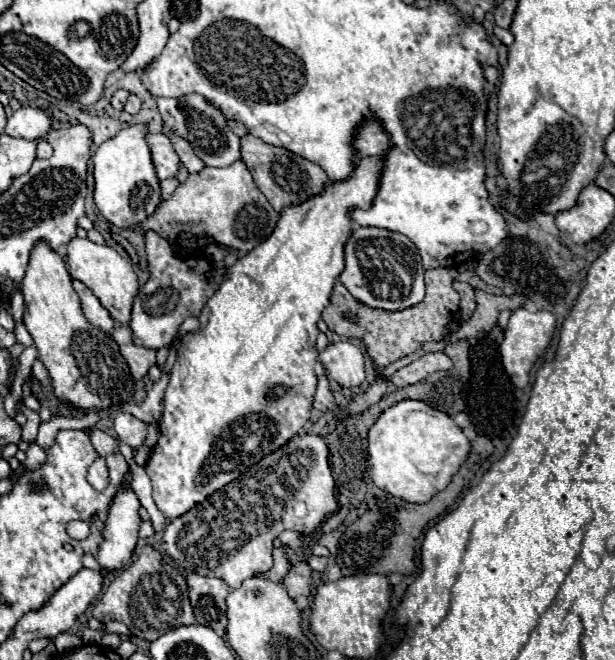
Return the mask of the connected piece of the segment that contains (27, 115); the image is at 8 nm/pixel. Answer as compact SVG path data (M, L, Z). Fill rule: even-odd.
M20 106L6 124L6 134L24 140L44 140L52 128L52 118L36 106Z

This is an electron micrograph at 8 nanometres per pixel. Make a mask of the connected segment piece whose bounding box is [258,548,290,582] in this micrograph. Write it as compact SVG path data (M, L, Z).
M274 548L274 564L272 564L272 568L258 574L258 576L264 576L264 578L268 578L272 582L282 582L284 576L288 574L288 570L290 570L290 562L286 558L284 548Z

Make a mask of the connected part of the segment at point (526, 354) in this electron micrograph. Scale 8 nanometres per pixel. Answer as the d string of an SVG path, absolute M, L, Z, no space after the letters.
M516 308L512 312L512 316L508 320L508 328L504 332L504 342L500 346L500 354L502 354L504 370L516 388L528 386L530 370L538 362L538 358L544 356L544 352L546 352L546 348L554 336L554 328L556 328L556 316L548 310L530 312L526 308Z

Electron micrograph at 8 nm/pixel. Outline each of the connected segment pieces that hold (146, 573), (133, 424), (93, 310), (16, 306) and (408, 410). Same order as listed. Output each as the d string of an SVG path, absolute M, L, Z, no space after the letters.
M148 544L140 550L140 556L134 558L132 564L112 578L100 602L92 608L92 616L100 622L122 622L136 638L148 642L172 628L190 626L196 622L188 600L186 576L176 566L164 562L160 552Z
M120 412L114 420L114 430L116 430L116 436L128 444L130 448L140 448L148 436L148 428L142 420L134 418L132 414L126 414L126 412Z
M74 282L74 290L78 292L78 298L80 298L80 304L82 304L82 312L86 316L86 320L100 328L100 330L112 330L114 328L114 320L112 316L108 314L108 310L104 306L100 306L100 300L90 292L88 286L80 284L80 282Z
M16 290L10 298L10 304L12 304L12 314L14 314L14 320L22 320L22 312L24 312L24 298L22 298L22 292Z
M400 400L386 408L368 430L372 480L392 496L424 504L442 492L470 454L470 440L454 420L422 400Z

